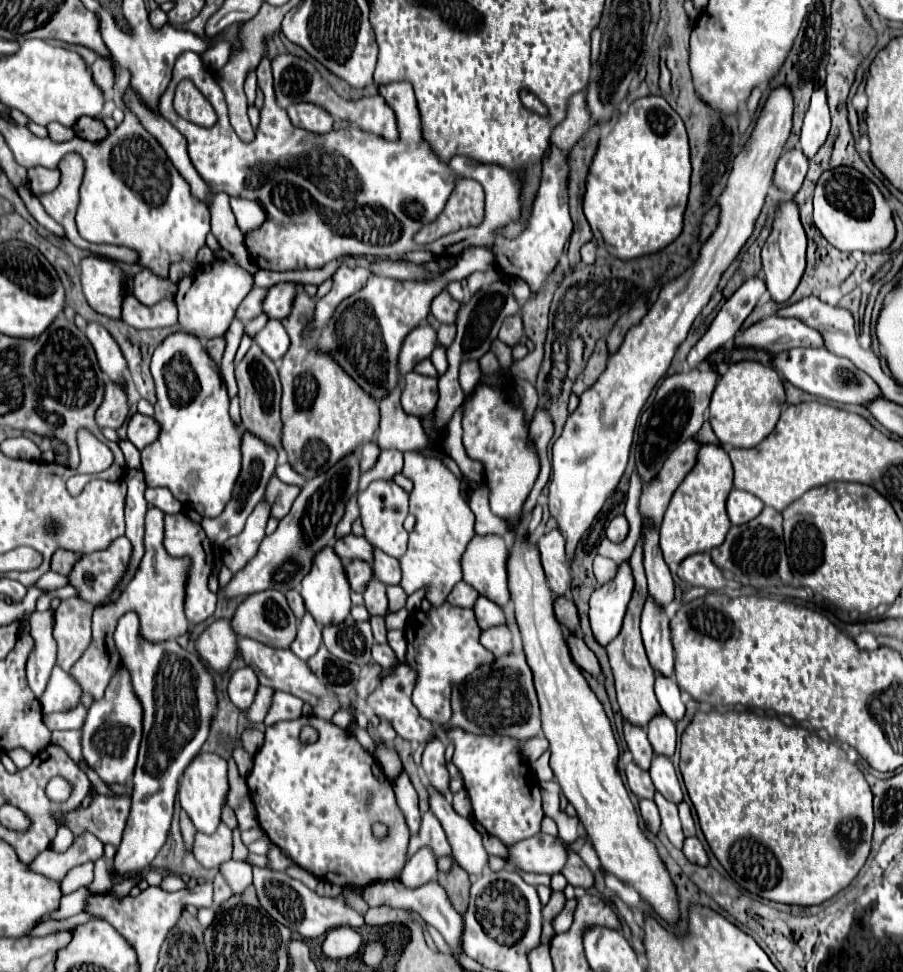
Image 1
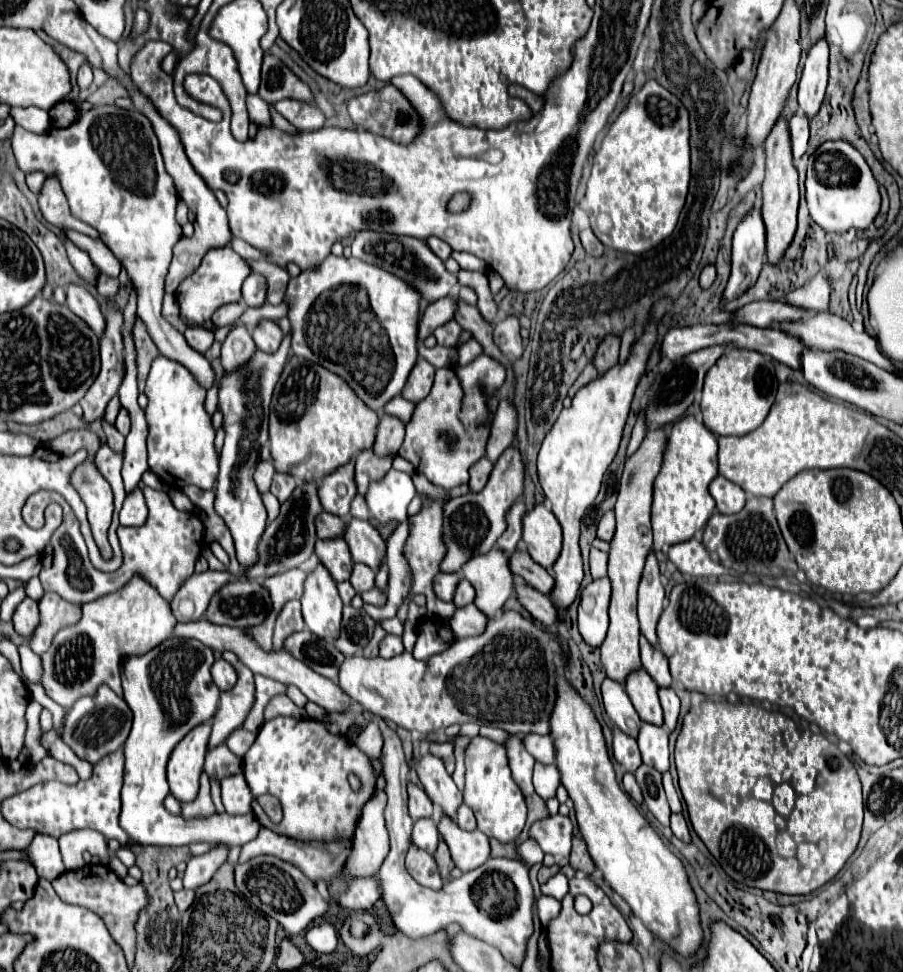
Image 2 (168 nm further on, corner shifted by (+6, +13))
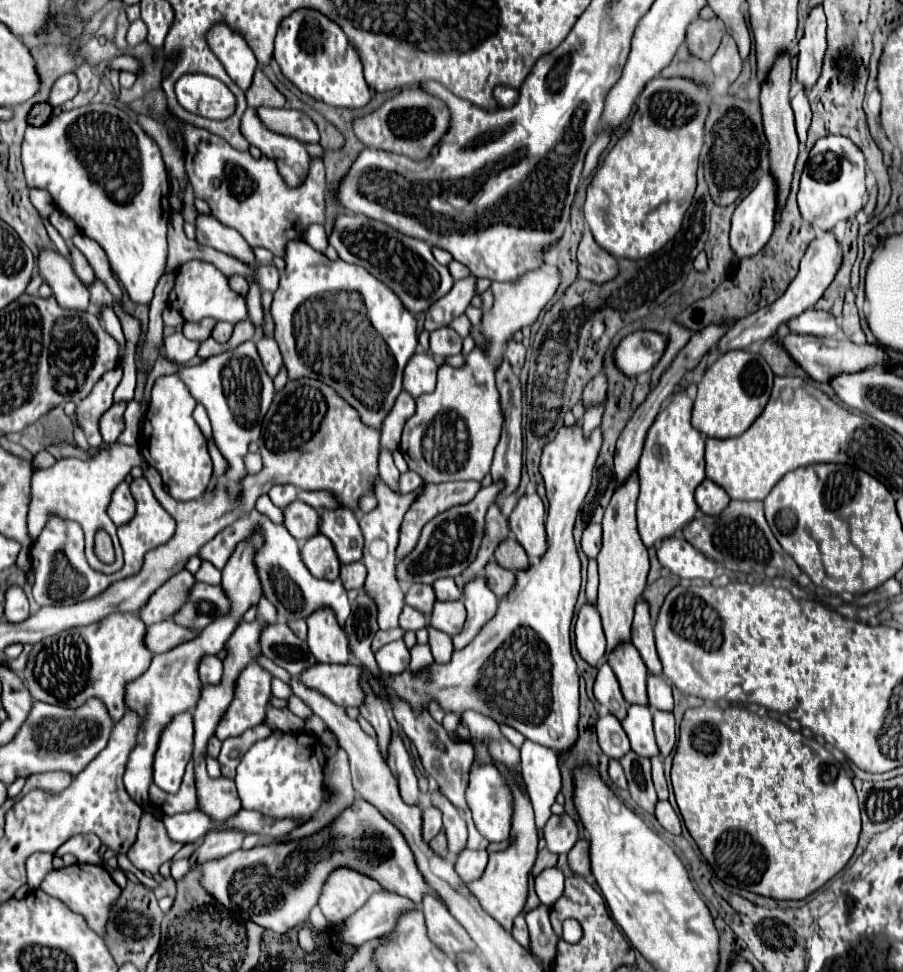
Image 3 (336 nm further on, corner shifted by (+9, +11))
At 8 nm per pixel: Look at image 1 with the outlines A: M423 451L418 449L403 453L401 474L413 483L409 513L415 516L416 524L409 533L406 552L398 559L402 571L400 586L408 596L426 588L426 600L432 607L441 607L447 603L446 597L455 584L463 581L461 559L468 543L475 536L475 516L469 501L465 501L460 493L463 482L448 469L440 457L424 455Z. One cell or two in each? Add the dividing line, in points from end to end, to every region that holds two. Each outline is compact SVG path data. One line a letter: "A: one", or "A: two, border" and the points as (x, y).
A: one

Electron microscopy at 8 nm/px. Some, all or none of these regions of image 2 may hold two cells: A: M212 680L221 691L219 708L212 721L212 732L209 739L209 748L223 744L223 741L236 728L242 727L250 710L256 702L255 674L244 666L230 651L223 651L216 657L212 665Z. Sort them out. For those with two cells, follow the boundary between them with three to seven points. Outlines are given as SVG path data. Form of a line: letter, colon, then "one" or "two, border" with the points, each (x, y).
A: two, border (219, 656), (229, 661), (237, 671), (235, 684), (228, 690), (221, 692)

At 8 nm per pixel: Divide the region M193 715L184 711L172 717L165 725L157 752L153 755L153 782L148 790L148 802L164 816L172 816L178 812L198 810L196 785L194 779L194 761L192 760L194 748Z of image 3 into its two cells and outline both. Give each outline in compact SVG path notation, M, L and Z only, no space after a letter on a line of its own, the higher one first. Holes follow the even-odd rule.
M184 711L172 717L169 724L163 728L159 744L157 744L157 752L153 755L152 784L157 785L157 788L161 788L166 793L177 793L185 773L185 768L189 761L192 760L194 748L193 727L192 712Z
M190 760L185 768L185 773L177 793L166 793L157 785L150 785L148 790L148 802L164 816L172 816L178 812L190 812L198 810L196 785L194 779L194 761Z

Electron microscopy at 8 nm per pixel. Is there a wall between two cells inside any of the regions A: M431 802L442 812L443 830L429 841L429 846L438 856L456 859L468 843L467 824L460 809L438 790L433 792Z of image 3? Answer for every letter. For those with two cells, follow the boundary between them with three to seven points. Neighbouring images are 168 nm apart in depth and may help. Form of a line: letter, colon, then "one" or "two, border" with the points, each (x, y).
A: two, border (444, 829), (447, 851), (450, 856)

